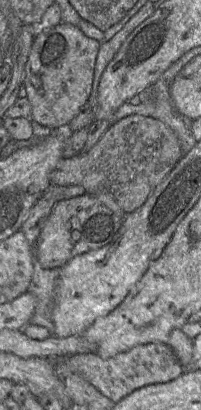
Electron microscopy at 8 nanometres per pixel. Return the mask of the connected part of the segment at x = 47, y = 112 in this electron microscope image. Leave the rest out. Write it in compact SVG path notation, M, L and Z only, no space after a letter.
M64 22L34 37L23 84L31 104L31 116L35 121L52 129L63 129L77 115L90 97L101 44L102 42L86 36L79 27Z

